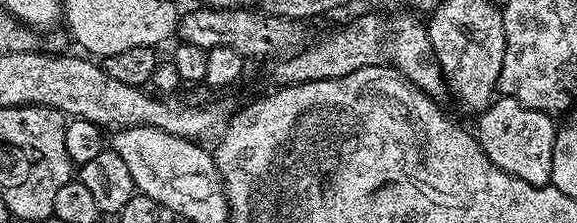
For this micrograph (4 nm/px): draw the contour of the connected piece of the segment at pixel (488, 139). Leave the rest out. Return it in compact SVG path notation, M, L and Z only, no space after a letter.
M499 97L478 116L477 138L481 149L505 173L534 187L545 187L551 182L553 145L557 123L552 116L537 109L529 109L515 99Z

